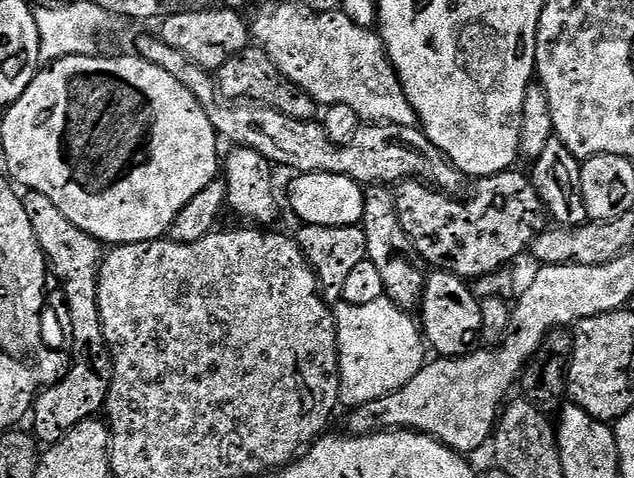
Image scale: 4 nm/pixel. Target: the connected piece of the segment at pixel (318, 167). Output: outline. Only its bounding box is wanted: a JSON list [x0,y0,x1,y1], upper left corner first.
[134,34,466,197]

